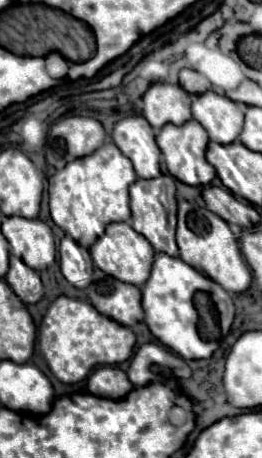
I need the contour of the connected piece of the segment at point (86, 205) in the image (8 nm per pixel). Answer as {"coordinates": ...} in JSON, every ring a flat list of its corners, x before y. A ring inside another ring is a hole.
{"coordinates":[[107,142,89,156,69,162,63,170,57,170,49,178,49,210,53,222,67,232,79,246,89,248,111,222,127,222,129,210,129,186,137,180,131,160,121,150]]}

